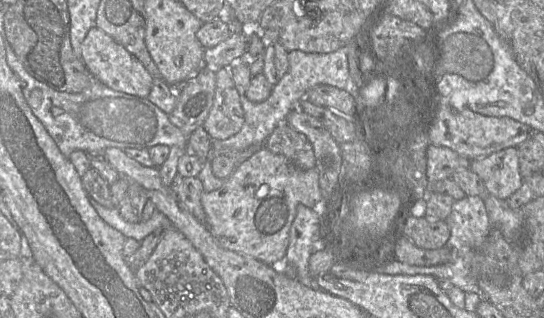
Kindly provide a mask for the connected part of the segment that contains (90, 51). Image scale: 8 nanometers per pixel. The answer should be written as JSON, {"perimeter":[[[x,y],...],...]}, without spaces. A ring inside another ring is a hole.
{"perimeter":[[[97,26],[89,30],[82,42],[81,60],[95,79],[115,91],[142,98],[147,98],[151,91],[153,76],[145,66]]]}

